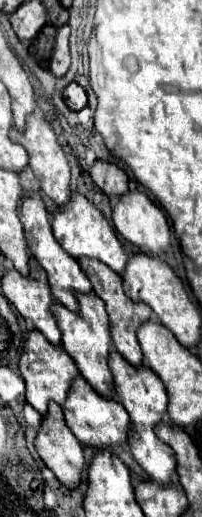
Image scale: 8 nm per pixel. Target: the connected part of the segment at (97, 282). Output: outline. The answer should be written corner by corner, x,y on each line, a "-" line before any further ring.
80,258
78,264
84,270
84,274
88,274
88,280
92,282
94,292
106,304
106,310
108,310
108,316
110,316
110,334
112,334
112,342
114,342
116,350
124,358
128,358
130,364
138,366
142,362
142,350
140,350
140,344
136,340
136,328
144,322
144,318
152,316
152,310
148,310
148,306
144,306
144,302
132,302
132,298
128,298
124,294
122,278
114,270
108,270
108,266
104,266
104,262
96,262
96,260
90,260
90,258

